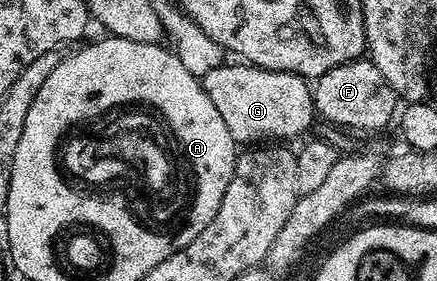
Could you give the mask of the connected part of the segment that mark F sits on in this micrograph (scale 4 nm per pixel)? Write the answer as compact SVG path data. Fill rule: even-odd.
M367 57L337 65L337 69L329 69L329 73L320 75L313 83L313 98L314 110L320 120L328 119L331 125L348 132L379 131L397 115L395 90L385 77L381 77L381 69L377 69L377 65L373 65Z

